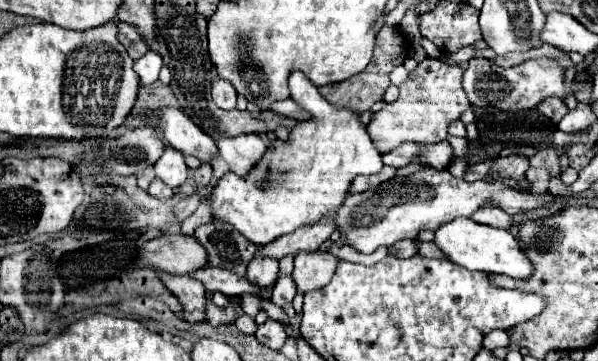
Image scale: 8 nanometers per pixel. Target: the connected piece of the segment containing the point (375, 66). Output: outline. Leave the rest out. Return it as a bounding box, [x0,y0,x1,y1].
[318,27,408,113]

